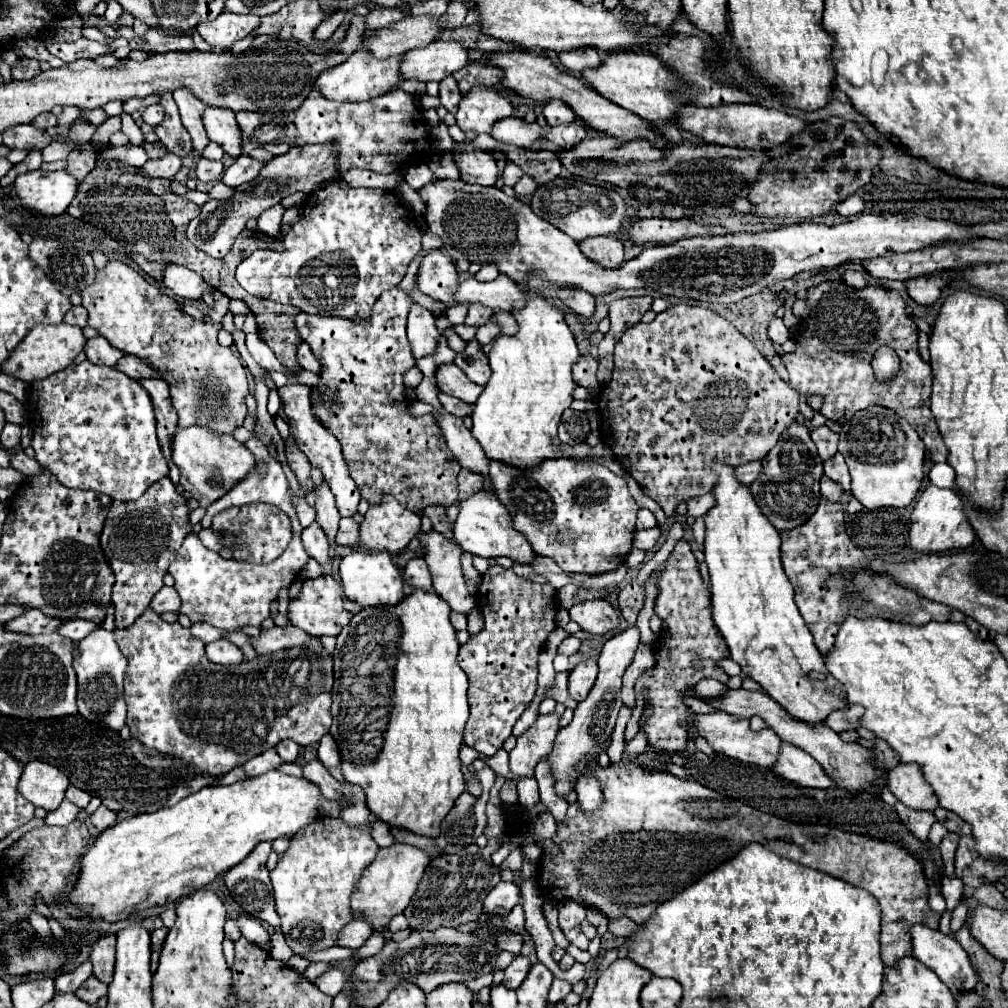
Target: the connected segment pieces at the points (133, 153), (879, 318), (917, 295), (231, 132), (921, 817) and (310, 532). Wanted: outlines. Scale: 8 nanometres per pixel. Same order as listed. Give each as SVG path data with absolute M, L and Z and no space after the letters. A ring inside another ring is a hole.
M125 145L111 146L102 152L106 160L119 160L135 167L142 167L148 160L147 153L141 146Z
M825 280L807 290L807 304L811 314L795 328L795 352L781 356L791 386L801 396L801 414L805 420L811 420L815 414L807 404L807 398L813 394L823 398L819 412L839 424L849 422L857 410L881 404L895 410L917 430L927 446L927 460L931 464L947 460L949 452L929 410L931 366L919 358L919 330L913 318L905 312L907 304L901 294L883 286L865 286L857 290L841 280ZM881 344L893 344L893 350L901 358L899 382L883 384L873 378L871 358Z
M919 276L915 280L909 280L907 282L907 290L909 290L909 296L917 302L917 304L925 304L925 306L931 306L939 294L941 294L941 288L949 282L949 276Z
M205 106L203 124L211 142L217 142L229 156L241 156L239 126L235 122L233 110Z
M897 802L895 804L895 810L899 814L899 820L907 826L907 830L911 834L915 834L921 842L929 842L929 828L931 824L935 822L935 816L933 812L925 812L925 810L913 810L913 808L907 808L905 804Z
M313 522L309 528L303 530L303 546L305 546L305 552L315 558L321 566L325 566L331 558L329 558L329 544L327 544L327 538L321 530L321 526L317 522Z

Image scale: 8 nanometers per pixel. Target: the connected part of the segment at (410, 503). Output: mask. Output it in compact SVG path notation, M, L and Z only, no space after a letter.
M393 288L383 292L369 318L351 320L341 316L319 316L319 314L305 314L301 312L295 318L297 332L303 342L307 342L313 354L321 362L321 384L315 392L311 392L311 404L321 418L321 422L335 434L335 438L343 446L343 458L347 462L349 474L361 490L361 496L369 502L377 502L379 494L391 494L397 498L405 508L423 510L423 502L441 502L441 506L451 506L457 502L457 474L461 464L455 460L447 444L443 442L443 434L433 420L431 414L425 416L411 416L407 412L407 402L403 398L403 374L415 366L415 356L411 344L405 334L407 314L409 314L411 298Z

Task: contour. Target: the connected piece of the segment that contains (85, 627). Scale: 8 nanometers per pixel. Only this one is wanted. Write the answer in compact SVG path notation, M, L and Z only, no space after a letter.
M67 620L57 632L59 634L63 634L63 636L67 636L67 638L71 638L73 642L79 642L79 640L83 640L85 636L89 636L95 628L99 628L99 624L97 622L91 622L91 620Z

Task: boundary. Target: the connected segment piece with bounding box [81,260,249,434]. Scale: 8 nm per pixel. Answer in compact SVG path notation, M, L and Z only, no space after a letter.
M109 260L105 268L97 270L95 282L87 286L81 292L83 306L89 312L89 326L95 328L101 336L105 336L115 348L123 350L125 354L135 354L143 360L147 360L151 366L155 366L161 372L161 378L171 386L171 398L173 408L179 414L181 426L201 424L215 432L231 434L237 426L243 424L247 406L245 406L245 394L249 392L245 368L237 354L233 354L231 348L225 348L217 342L217 324L213 322L197 322L183 310L179 310L179 304L169 298L163 290L149 284L139 272L123 264L121 260Z

